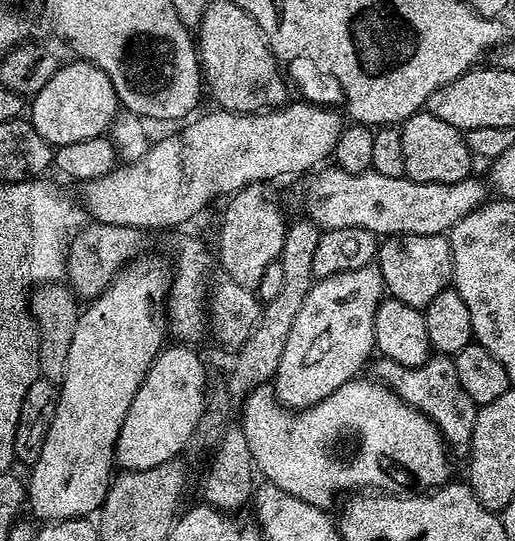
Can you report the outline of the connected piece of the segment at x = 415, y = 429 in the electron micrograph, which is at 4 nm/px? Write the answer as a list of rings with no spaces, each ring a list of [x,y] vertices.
[[[375,379],[363,380],[346,381],[333,395],[321,399],[321,403],[298,411],[284,409],[270,384],[252,389],[241,405],[241,428],[254,468],[258,472],[260,469],[267,476],[264,478],[281,487],[281,491],[289,491],[289,495],[324,511],[330,510],[338,493],[371,490],[399,495],[404,491],[430,491],[448,484],[452,480],[451,461],[447,458],[449,446],[438,427],[424,413],[406,405],[386,385]]]

